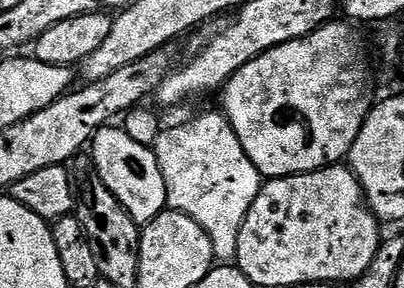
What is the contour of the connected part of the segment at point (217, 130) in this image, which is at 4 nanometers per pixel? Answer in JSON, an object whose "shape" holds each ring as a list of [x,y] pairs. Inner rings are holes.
{"shape":[[[220,111],[205,112],[186,124],[166,127],[159,134],[155,151],[167,186],[168,207],[195,218],[207,230],[218,261],[236,261],[239,230],[247,210],[251,210],[251,202],[261,192],[263,177],[251,158],[247,158],[247,150],[243,150],[227,117]]]}

